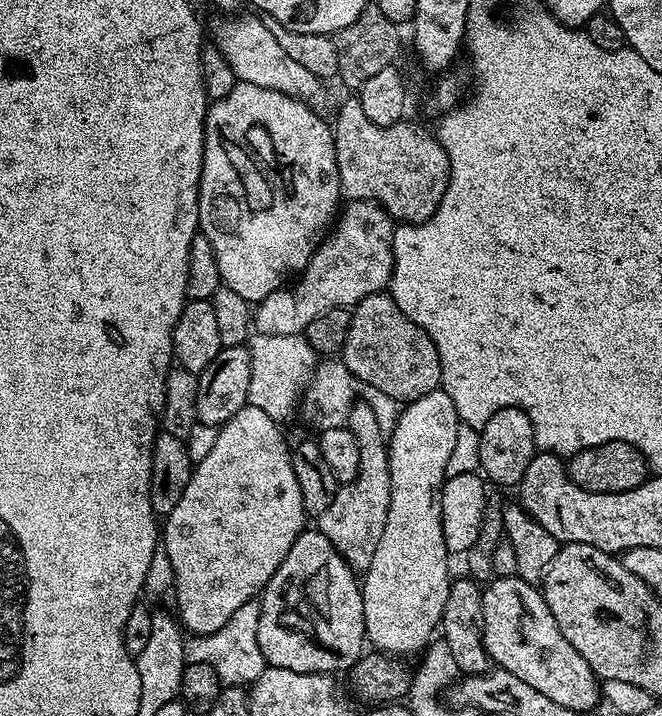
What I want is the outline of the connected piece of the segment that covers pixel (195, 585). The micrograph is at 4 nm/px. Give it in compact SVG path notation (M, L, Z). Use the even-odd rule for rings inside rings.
M250 403L245 404L242 410L238 410L238 414L234 414L234 418L230 418L224 424L219 425L220 433L218 439L214 442L214 447L210 449L210 454L207 458L202 458L202 462L194 465L192 477L186 485L186 491L182 493L182 499L178 502L178 506L174 506L174 510L170 510L170 514L163 517L162 552L163 555L164 552L168 555L168 564L172 567L174 597L176 596L176 604L180 607L178 620L188 632L189 630L192 631L190 633L196 636L214 635L226 622L231 620L231 616L240 606L257 599L270 582L270 578L274 578L278 566L282 566L286 554L290 554L290 546L294 546L294 542L300 536L300 533L305 531L306 513L302 502L302 490L298 490L298 478L294 478L292 448L290 444L284 441L284 432L280 428L283 427L274 418L270 418L270 414L266 414L266 410L258 410L258 406Z

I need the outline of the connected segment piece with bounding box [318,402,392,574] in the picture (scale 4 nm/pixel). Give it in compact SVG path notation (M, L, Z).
M357 402L349 412L346 427L358 438L360 469L358 478L349 484L340 484L334 502L318 518L318 530L330 538L334 550L357 574L367 572L374 559L374 550L382 542L382 530L386 530L386 518L390 510L390 470L388 469L388 445L386 435L380 429L380 421L370 406Z

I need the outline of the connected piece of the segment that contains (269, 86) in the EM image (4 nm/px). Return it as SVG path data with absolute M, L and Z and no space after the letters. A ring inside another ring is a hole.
M251 15L221 19L224 21L216 28L215 47L220 49L226 62L230 62L230 70L234 70L237 81L262 86L266 90L281 92L303 101L312 98L308 96L318 95L322 81L314 74L310 74L310 70L305 70L299 62L294 62L294 58L290 58L286 50L282 50L278 38L274 38L272 28L264 25L265 21L259 15ZM240 18L241 20L236 20Z

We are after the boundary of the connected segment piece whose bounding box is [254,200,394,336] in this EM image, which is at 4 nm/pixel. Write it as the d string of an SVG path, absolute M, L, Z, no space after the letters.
M354 200L343 205L334 227L319 241L310 262L299 273L296 285L285 286L270 293L266 299L259 301L254 308L254 328L262 336L299 336L326 310L335 308L351 309L359 300L372 296L375 292L384 292L392 283L394 250L392 233L394 221L380 204L373 200Z

